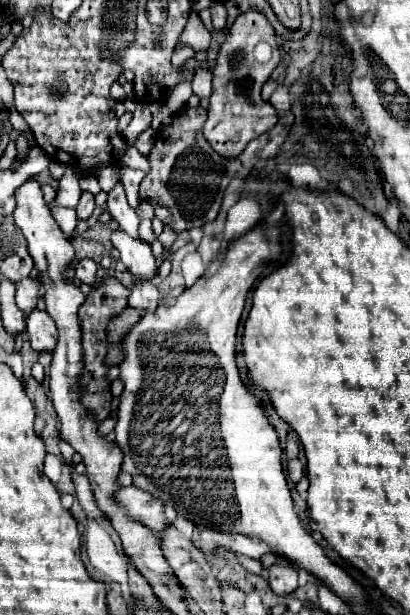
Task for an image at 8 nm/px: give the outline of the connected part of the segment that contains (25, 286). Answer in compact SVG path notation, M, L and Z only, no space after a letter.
M27 277L27 279L23 279L19 285L17 285L17 307L25 313L25 315L29 315L35 307L37 307L37 289L39 289L39 281L37 279L31 279L31 277Z

